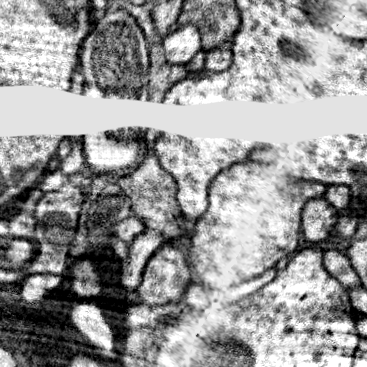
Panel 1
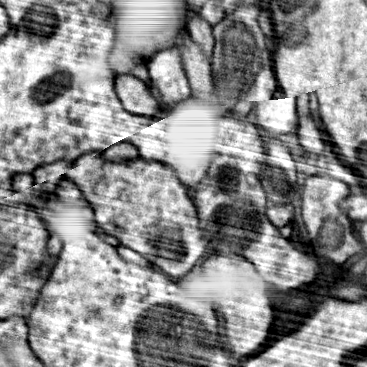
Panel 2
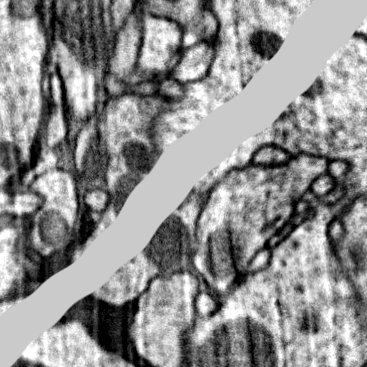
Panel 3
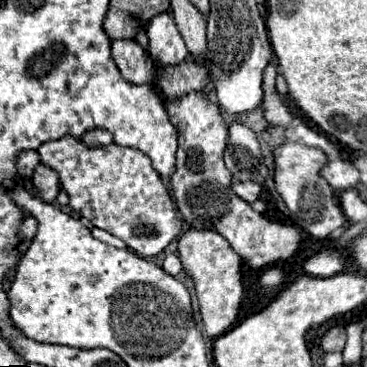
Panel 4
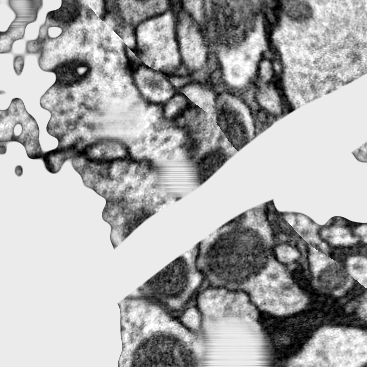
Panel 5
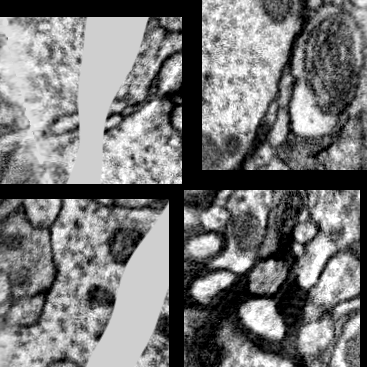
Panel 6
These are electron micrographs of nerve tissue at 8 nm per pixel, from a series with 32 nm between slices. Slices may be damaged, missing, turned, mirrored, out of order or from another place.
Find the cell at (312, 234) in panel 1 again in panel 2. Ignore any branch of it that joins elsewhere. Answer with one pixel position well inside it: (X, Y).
(68, 192)

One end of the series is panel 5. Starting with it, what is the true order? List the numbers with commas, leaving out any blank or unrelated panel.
5, 3, 2, 4, 6, 1

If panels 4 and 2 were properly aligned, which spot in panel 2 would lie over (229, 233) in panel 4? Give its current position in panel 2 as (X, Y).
(255, 257)

